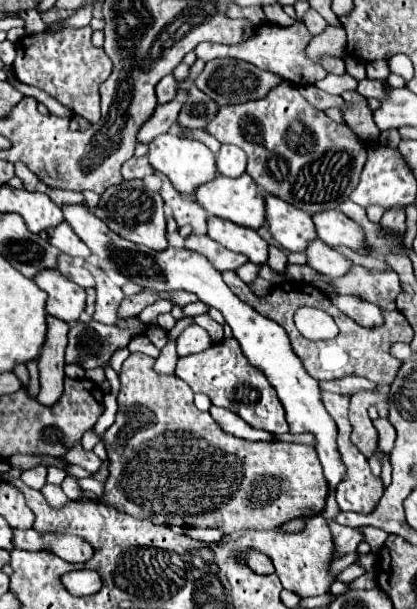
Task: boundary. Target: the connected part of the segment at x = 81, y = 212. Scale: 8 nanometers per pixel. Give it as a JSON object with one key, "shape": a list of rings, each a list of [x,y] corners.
{"shape":[[[88,206],[62,208],[62,212],[64,212],[66,222],[72,226],[72,230],[92,250],[94,262],[102,270],[106,270],[106,272],[118,270],[124,276],[128,276],[132,282],[136,282],[148,290],[156,290],[156,292],[162,292],[162,290],[192,292],[204,304],[218,308],[222,312],[226,324],[234,332],[234,338],[242,346],[242,352],[248,358],[248,362],[254,364],[256,368],[260,368],[268,376],[268,380],[276,388],[276,392],[280,392],[280,401],[285,410],[290,433],[310,432],[314,436],[314,450],[324,468],[328,486],[330,486],[330,490],[336,490],[336,486],[346,476],[346,468],[342,464],[342,458],[340,458],[340,452],[336,446],[336,424],[322,404],[318,382],[304,370],[298,356],[292,352],[292,346],[290,346],[290,340],[288,340],[288,334],[284,332],[284,328],[280,328],[280,324],[274,324],[272,320],[260,316],[248,304],[238,300],[238,296],[232,294],[230,288],[226,288],[222,274],[216,272],[216,268],[212,268],[212,264],[198,252],[192,252],[186,248],[166,248],[162,252],[156,252],[156,250],[132,244],[132,242],[116,236],[100,218],[94,216],[94,212],[90,212]]]}

